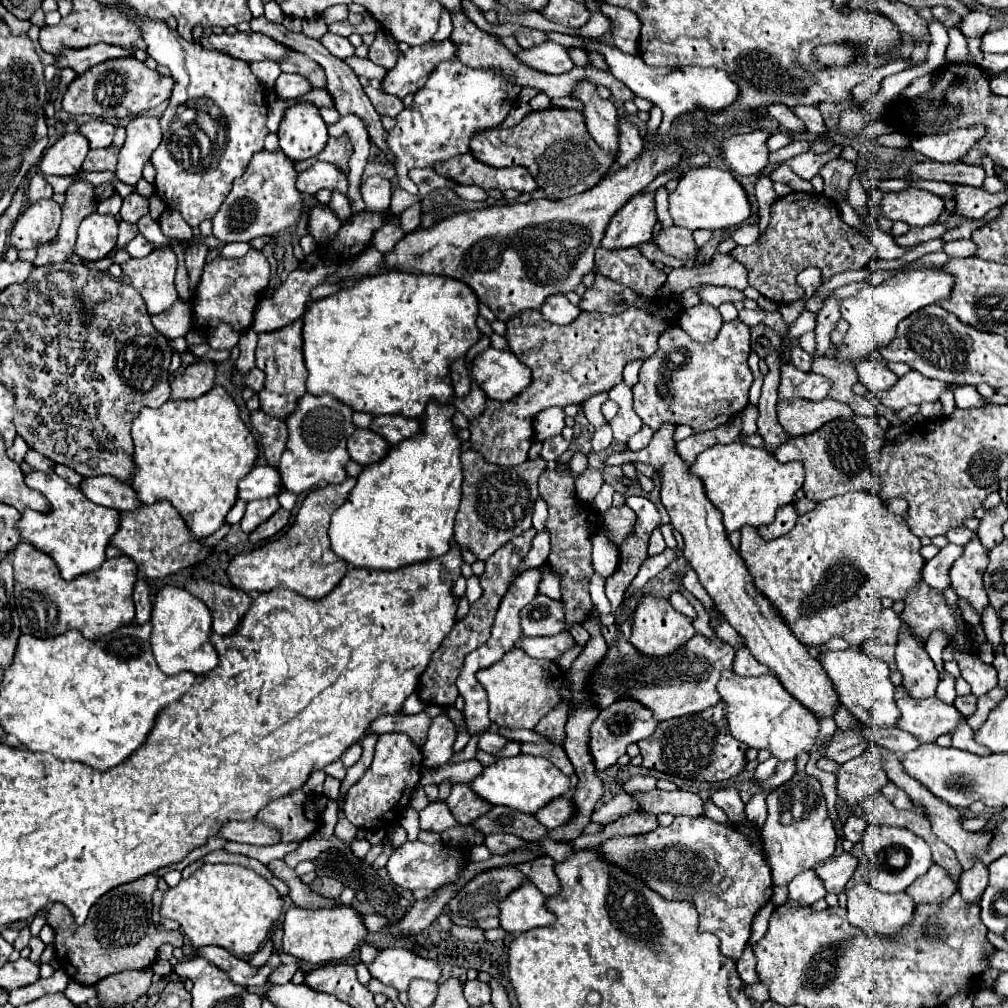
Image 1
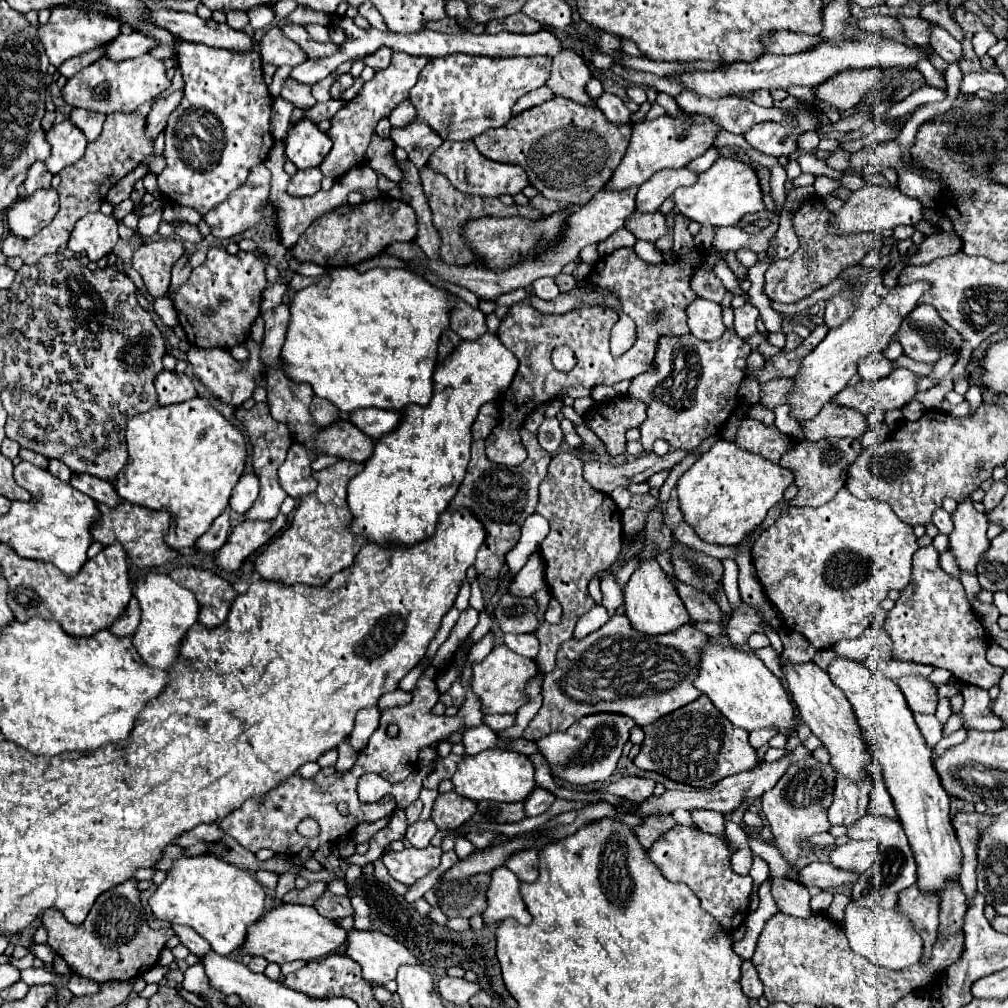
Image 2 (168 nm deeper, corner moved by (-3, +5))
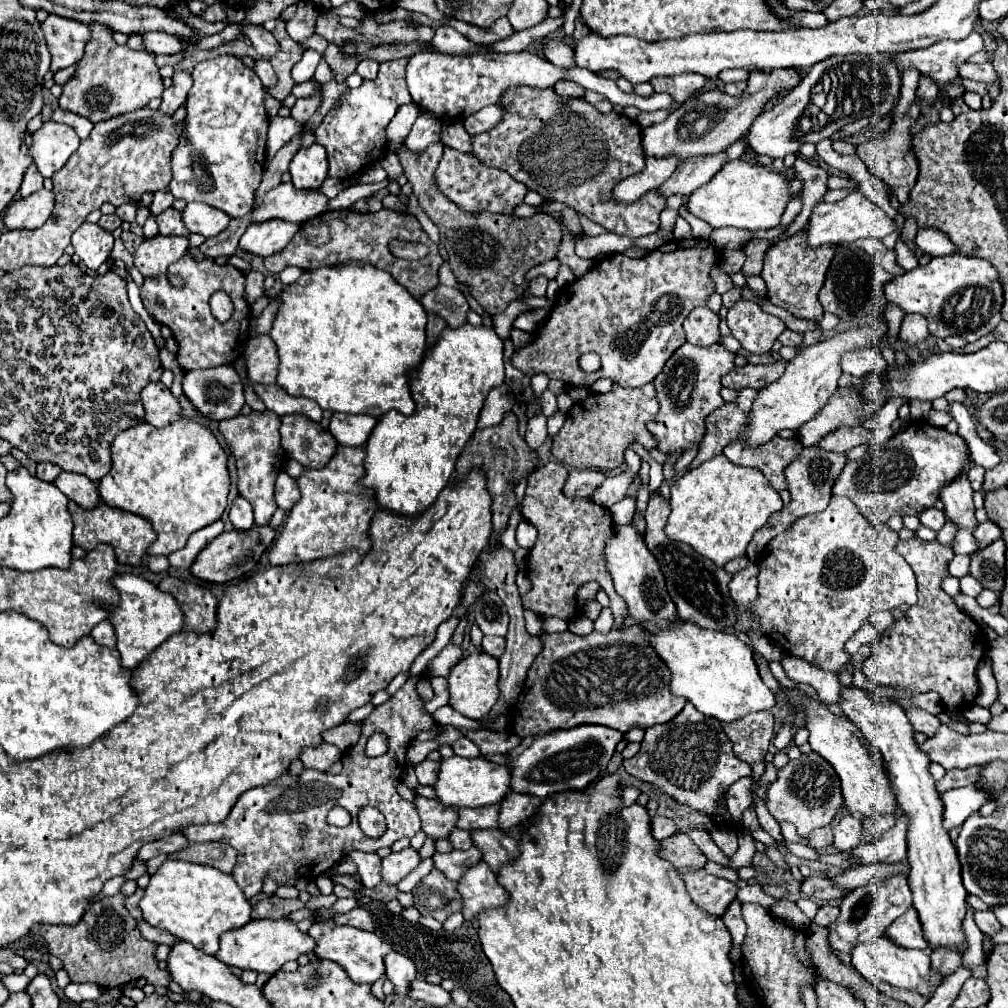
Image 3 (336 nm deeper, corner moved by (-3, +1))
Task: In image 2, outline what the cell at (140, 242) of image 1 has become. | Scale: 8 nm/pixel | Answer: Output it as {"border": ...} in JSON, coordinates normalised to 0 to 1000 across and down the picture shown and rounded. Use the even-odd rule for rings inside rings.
{"border":[[[155,208],[149,214],[142,214],[137,219],[136,231],[140,234],[147,235],[153,234],[157,230],[157,222],[161,218],[161,208]]]}

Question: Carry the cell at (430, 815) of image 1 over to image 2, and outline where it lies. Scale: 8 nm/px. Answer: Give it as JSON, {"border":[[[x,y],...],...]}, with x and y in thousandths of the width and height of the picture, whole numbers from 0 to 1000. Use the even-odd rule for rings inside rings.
{"border":[[[425,812],[425,813],[413,813],[411,817],[405,819],[403,831],[407,833],[409,839],[421,841],[421,839],[427,837],[427,831],[429,831],[433,825],[435,825],[435,821],[433,821],[433,817],[431,817],[429,812]]]}

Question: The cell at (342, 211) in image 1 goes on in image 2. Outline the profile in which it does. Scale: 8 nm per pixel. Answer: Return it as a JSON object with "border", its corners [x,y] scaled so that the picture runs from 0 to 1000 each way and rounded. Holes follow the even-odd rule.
{"border":[[[393,52],[389,56],[389,63],[383,69],[375,69],[373,75],[361,83],[357,93],[351,99],[347,99],[339,109],[335,109],[335,113],[327,119],[329,121],[327,129],[323,131],[329,137],[331,145],[325,151],[323,159],[317,163],[317,169],[321,175],[333,179],[361,159],[363,147],[367,143],[367,137],[371,133],[375,119],[385,115],[399,99],[405,97],[407,87],[413,83],[415,73],[423,63],[425,63],[425,56],[405,56],[403,52]]]}

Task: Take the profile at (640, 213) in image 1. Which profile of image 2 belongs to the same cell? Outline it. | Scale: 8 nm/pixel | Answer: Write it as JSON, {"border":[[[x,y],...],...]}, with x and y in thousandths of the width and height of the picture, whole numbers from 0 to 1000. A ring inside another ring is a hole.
{"border":[[[681,167],[651,171],[651,175],[647,175],[643,181],[639,181],[633,187],[631,210],[639,210],[639,212],[651,210],[657,204],[657,200],[669,192],[671,187],[687,185],[690,181],[690,175],[692,173],[688,173]]]}

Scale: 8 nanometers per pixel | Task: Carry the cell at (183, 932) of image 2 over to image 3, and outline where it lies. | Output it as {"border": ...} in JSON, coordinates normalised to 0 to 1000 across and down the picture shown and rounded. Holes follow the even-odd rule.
{"border":[[[137,913],[137,919],[139,919],[139,925],[145,933],[153,935],[153,937],[173,937],[177,931],[163,925],[163,923],[157,923],[157,921],[151,921],[149,917],[145,917],[143,913]]]}

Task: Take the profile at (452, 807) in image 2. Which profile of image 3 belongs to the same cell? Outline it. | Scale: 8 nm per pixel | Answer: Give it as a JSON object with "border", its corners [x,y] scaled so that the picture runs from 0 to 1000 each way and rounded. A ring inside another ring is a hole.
{"border":[[[413,790],[409,794],[409,798],[413,800],[413,804],[417,808],[419,823],[425,831],[431,831],[431,833],[444,831],[446,823],[452,819],[454,802],[438,800],[438,798],[435,798],[435,794],[425,794],[419,790]]]}

